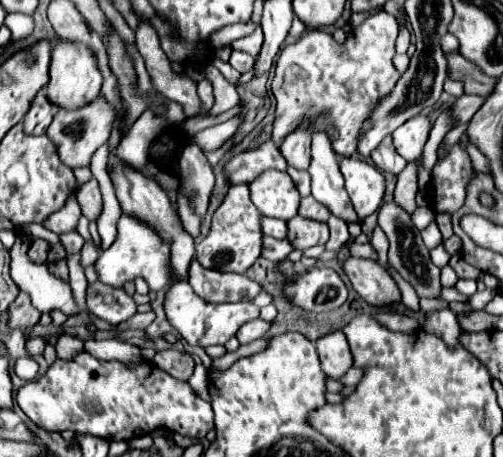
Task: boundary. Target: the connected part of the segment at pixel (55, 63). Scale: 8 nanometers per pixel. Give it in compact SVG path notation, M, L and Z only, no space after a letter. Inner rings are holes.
M59 39L51 53L51 79L47 83L47 97L51 103L61 105L65 109L75 109L79 105L85 105L93 97L99 95L103 85L103 75L97 67L97 57L93 55L91 47L85 47L85 43L77 41L65 41Z

